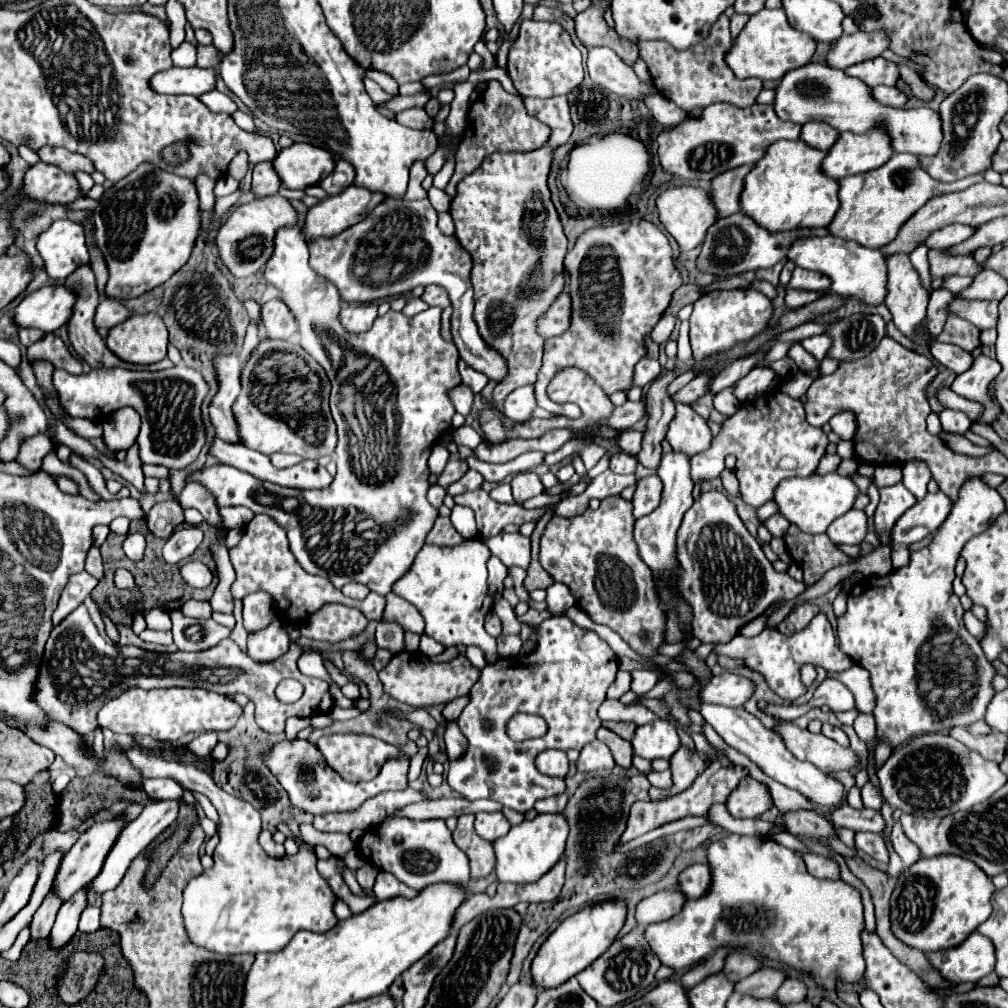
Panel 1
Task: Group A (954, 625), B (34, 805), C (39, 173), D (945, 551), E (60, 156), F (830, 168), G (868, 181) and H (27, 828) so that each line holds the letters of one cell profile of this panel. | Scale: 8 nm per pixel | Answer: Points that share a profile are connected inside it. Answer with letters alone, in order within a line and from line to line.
A D
B H
C
E
F
G

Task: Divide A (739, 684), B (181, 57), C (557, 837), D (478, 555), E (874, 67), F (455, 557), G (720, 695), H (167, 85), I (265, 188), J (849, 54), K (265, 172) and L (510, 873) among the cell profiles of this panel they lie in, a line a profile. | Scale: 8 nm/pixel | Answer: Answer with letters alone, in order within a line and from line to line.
A G
B
C L
D F
E
H
I K
J

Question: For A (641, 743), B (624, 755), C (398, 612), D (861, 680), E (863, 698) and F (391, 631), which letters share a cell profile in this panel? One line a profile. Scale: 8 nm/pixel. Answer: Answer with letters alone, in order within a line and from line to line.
A
B
C
D E
F

